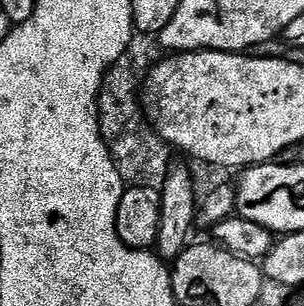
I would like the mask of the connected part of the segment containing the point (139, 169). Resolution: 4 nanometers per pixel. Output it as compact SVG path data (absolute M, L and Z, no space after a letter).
M136 33L120 61L110 66L98 95L98 124L102 130L102 140L109 148L123 182L130 185L148 183L154 177L165 178L171 166L172 149L154 132L140 102L142 82L150 69L161 62L163 55L164 50L157 36Z

